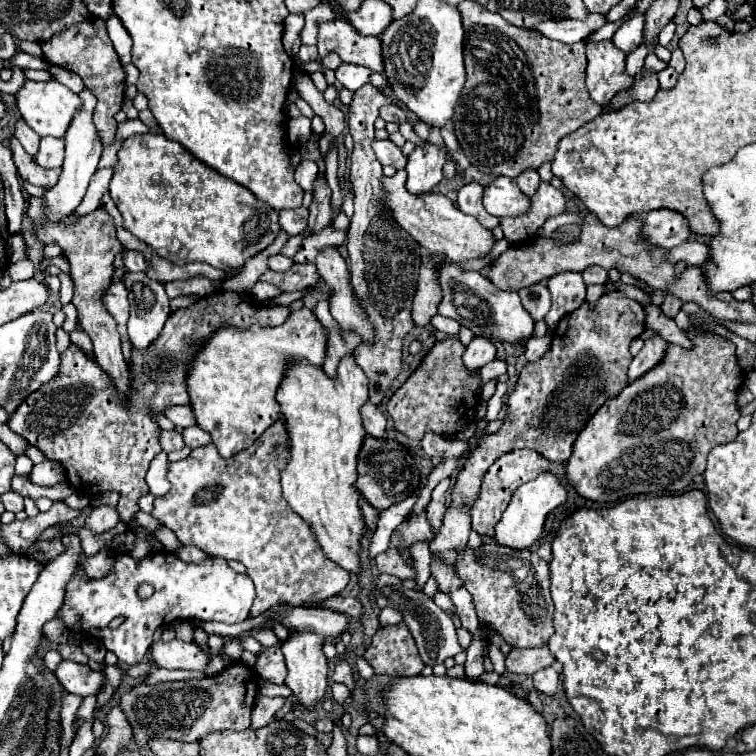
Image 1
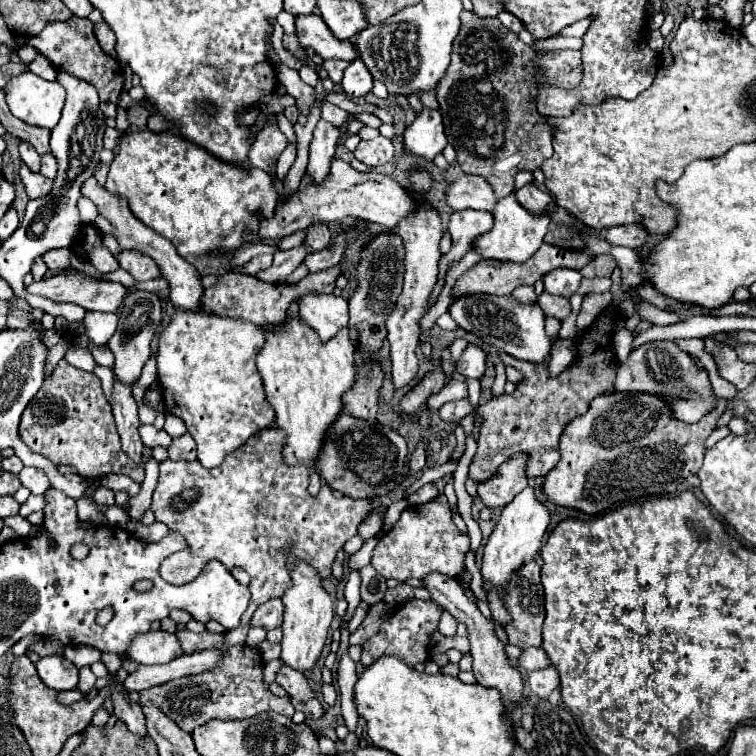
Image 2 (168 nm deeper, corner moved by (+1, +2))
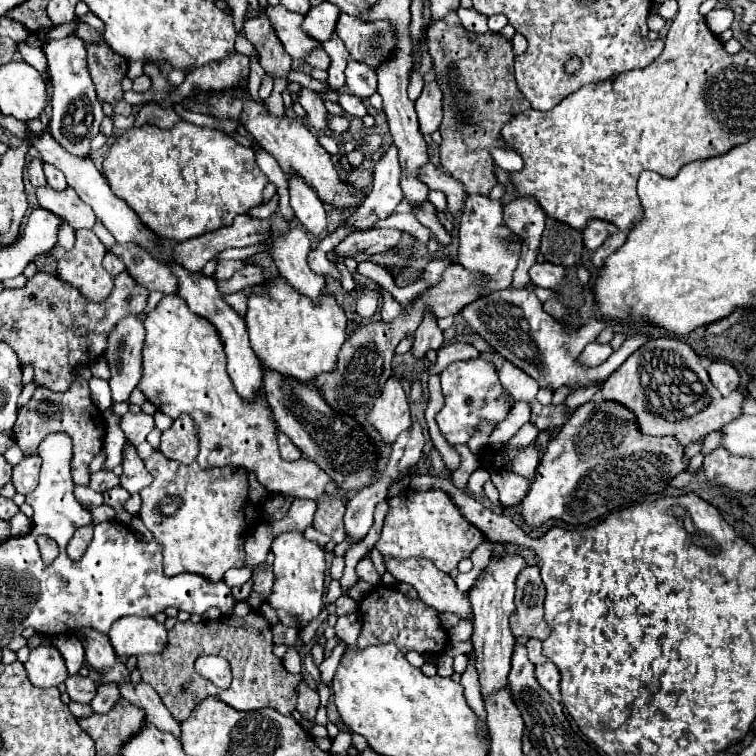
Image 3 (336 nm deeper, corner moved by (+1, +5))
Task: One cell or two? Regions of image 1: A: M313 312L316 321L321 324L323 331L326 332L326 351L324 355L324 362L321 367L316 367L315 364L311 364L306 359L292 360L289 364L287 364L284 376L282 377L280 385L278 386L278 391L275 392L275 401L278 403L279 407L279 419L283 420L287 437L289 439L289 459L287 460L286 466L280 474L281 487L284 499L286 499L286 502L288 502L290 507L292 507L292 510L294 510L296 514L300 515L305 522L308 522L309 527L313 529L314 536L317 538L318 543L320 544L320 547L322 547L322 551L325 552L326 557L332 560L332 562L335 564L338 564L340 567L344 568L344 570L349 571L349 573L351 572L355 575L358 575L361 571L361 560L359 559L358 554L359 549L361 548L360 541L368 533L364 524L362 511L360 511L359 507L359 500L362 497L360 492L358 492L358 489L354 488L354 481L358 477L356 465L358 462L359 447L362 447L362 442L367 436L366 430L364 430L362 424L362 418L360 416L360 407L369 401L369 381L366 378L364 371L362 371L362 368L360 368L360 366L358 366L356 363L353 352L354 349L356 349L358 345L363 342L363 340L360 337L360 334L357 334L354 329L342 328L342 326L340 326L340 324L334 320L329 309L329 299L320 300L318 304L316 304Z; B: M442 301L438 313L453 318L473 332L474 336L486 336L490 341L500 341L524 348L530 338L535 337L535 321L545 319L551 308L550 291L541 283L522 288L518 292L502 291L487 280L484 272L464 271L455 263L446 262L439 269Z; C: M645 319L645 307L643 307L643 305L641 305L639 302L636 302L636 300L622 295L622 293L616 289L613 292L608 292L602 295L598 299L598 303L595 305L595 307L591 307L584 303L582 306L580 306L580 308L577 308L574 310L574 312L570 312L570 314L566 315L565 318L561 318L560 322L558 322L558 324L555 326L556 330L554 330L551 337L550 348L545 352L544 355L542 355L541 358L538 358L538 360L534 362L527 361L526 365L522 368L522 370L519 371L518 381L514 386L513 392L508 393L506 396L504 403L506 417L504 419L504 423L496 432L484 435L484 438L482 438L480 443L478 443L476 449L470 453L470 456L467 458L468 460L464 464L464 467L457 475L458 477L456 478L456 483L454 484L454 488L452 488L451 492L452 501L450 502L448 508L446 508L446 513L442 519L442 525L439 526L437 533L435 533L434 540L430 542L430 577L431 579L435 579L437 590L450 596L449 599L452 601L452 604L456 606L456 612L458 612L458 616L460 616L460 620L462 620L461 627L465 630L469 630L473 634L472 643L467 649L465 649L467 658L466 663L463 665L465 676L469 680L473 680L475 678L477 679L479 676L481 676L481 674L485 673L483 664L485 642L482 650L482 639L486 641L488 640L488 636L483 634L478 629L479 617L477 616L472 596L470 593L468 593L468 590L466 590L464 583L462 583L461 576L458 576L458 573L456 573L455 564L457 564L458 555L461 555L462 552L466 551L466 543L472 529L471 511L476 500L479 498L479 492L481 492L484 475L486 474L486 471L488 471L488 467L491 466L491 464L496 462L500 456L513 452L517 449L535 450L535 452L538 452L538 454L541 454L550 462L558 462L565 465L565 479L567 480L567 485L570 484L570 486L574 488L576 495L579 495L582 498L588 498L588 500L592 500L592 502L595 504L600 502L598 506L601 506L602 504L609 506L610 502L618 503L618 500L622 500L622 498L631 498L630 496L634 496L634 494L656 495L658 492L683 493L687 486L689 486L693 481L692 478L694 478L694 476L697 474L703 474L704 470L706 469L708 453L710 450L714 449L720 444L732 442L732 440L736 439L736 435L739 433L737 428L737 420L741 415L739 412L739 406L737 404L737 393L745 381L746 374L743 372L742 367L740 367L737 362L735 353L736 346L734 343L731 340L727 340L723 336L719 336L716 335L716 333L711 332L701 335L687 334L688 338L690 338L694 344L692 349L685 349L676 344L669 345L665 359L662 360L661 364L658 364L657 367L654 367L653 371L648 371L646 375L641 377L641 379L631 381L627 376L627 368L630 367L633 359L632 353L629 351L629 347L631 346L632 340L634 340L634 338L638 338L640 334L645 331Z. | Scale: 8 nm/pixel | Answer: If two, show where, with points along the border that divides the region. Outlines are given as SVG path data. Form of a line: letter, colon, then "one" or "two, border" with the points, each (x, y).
A: two, border (352, 354), (346, 353), (338, 361), (336, 373), (333, 377), (327, 374), (321, 366)
B: two, border (517, 292), (521, 305), (534, 321)
C: two, border (630, 380), (617, 395), (610, 397), (587, 420), (577, 434), (564, 464)

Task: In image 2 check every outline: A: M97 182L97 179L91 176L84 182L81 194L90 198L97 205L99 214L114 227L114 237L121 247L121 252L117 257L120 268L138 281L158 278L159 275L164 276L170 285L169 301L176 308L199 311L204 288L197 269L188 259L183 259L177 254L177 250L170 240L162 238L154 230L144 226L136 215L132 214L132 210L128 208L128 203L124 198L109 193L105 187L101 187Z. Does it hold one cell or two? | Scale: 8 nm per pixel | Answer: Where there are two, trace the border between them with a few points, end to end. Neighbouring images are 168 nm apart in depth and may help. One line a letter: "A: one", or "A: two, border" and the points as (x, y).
A: two, border (121, 250), (132, 248), (144, 253), (154, 262), (161, 274)

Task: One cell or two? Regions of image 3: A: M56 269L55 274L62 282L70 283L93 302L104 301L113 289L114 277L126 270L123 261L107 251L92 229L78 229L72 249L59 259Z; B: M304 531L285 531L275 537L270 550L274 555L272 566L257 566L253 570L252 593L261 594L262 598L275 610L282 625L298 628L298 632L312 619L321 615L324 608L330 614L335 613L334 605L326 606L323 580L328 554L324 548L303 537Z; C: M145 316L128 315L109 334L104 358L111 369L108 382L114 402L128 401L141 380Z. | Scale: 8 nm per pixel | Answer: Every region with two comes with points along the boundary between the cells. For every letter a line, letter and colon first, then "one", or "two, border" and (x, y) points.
A: two, border (107, 251), (102, 258), (102, 266), (113, 278)
B: two, border (272, 566), (273, 580), (267, 600)
C: one

